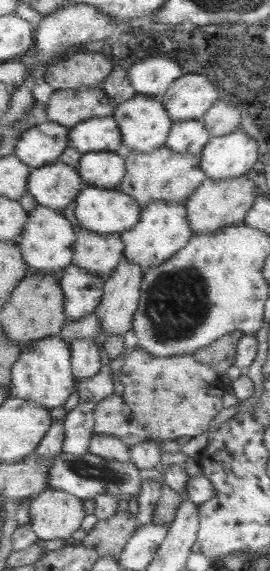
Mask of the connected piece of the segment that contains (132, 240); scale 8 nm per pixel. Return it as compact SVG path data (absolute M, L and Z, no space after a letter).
M153 201L141 211L141 220L131 229L120 233L125 243L125 258L141 266L145 272L155 266L164 265L176 252L192 240L194 232L188 221L185 204L176 202Z

